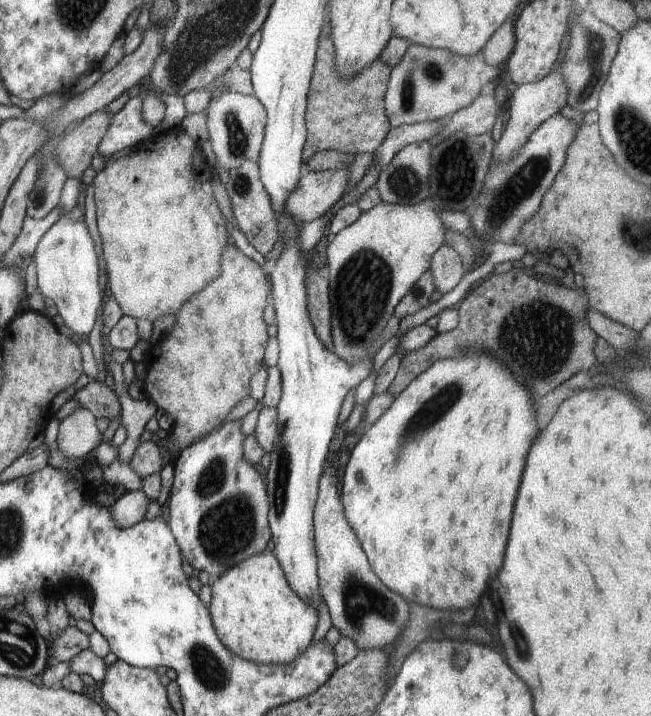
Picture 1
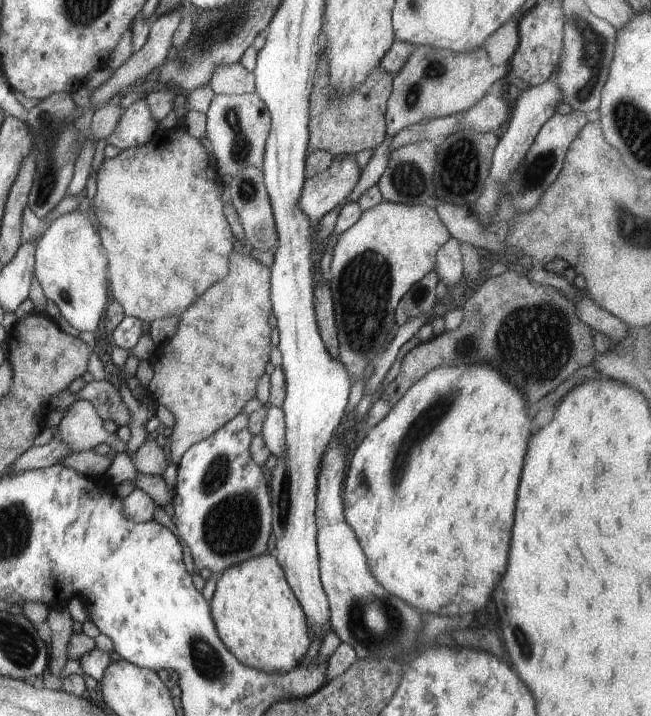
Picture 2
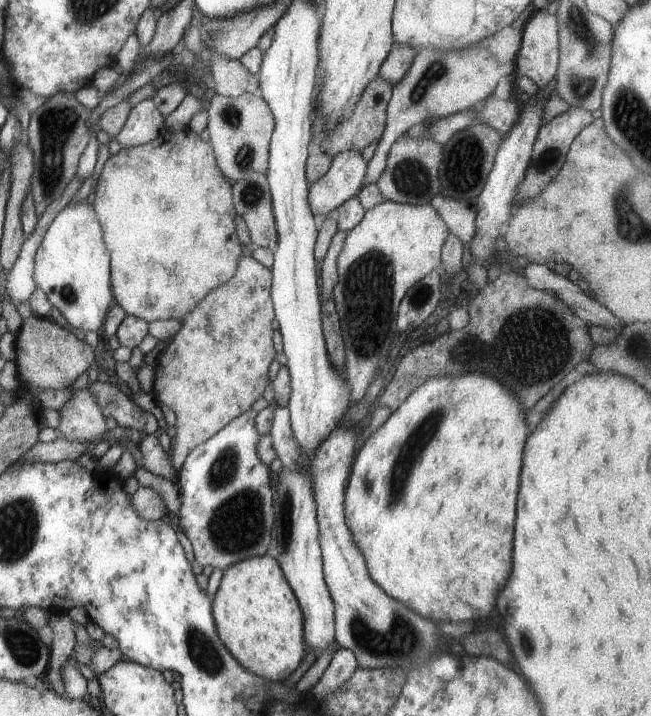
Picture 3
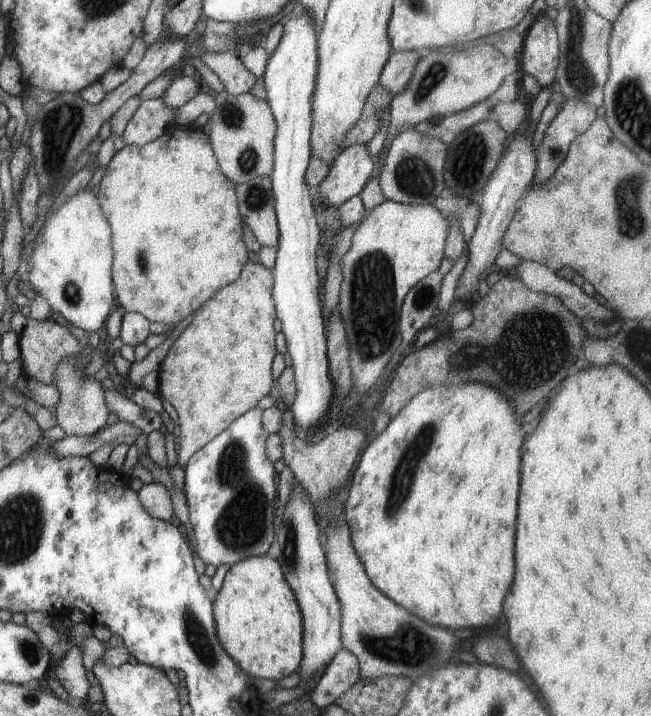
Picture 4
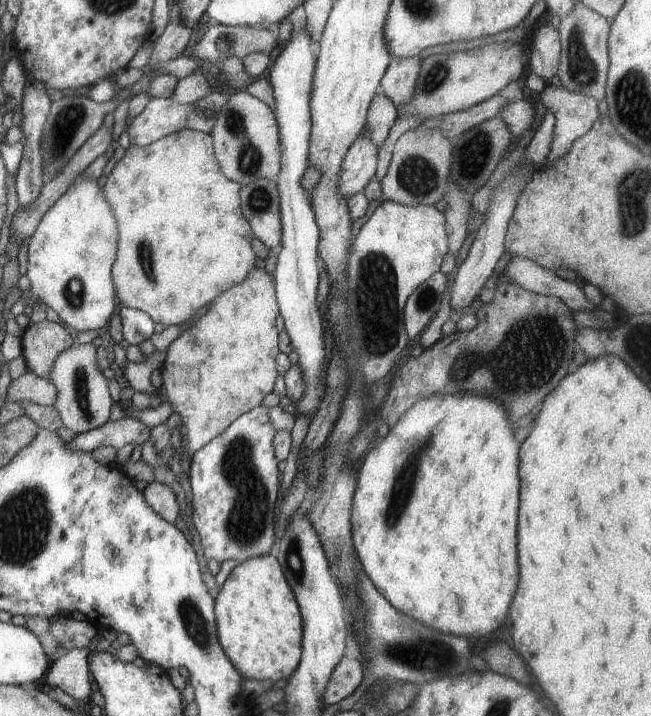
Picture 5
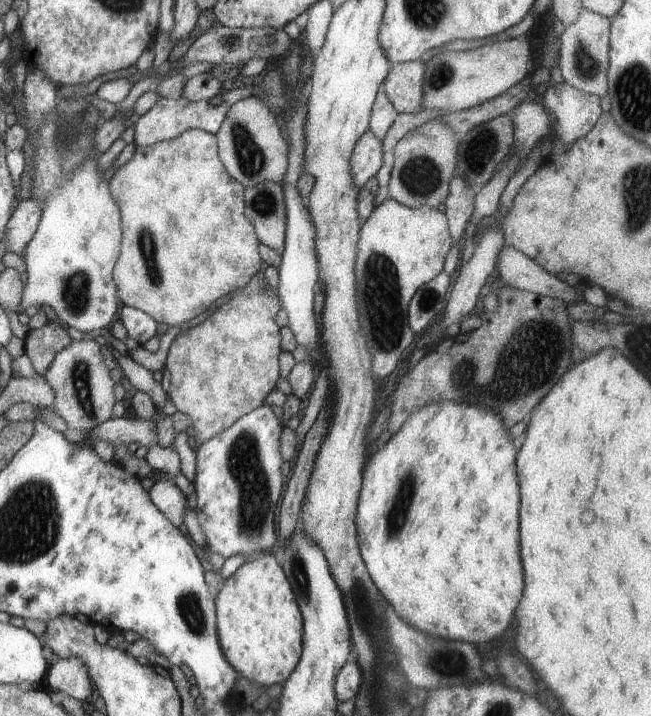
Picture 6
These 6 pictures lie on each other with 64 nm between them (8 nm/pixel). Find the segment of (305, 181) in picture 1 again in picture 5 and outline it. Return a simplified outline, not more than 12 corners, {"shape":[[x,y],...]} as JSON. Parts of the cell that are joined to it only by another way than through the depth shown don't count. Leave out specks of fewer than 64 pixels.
{"shape":[[367,134],[347,149],[338,191],[345,198],[374,176],[377,150]]}

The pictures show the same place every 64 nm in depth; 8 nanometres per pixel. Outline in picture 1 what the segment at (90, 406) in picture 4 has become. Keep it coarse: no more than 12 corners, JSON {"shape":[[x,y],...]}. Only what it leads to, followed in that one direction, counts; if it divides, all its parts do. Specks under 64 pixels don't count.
{"shape":[[79,405],[59,421],[56,448],[79,458],[102,442]]}

